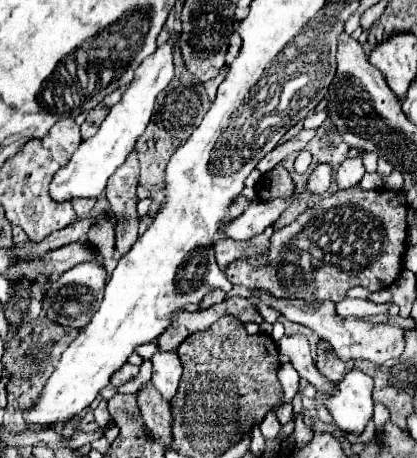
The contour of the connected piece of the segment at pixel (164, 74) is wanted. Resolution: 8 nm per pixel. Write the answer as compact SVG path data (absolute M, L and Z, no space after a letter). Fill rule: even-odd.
M178 38L168 40L164 46L160 46L154 52L154 56L150 56L146 62L142 62L136 68L134 80L122 94L122 102L118 102L110 110L110 116L106 116L98 134L82 142L78 150L72 154L70 162L54 174L50 182L50 198L54 202L68 202L74 198L98 198L104 192L108 178L114 174L118 166L124 164L126 156L134 150L138 136L146 130L154 112L156 96L168 86L170 78L174 76L174 64L172 64L174 46L178 46Z

